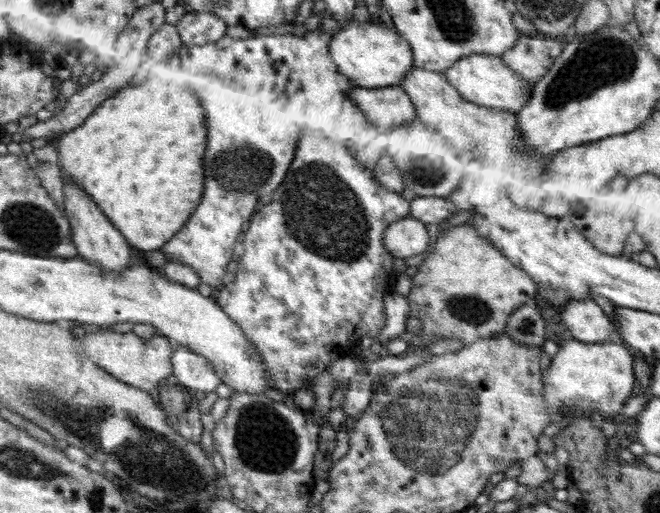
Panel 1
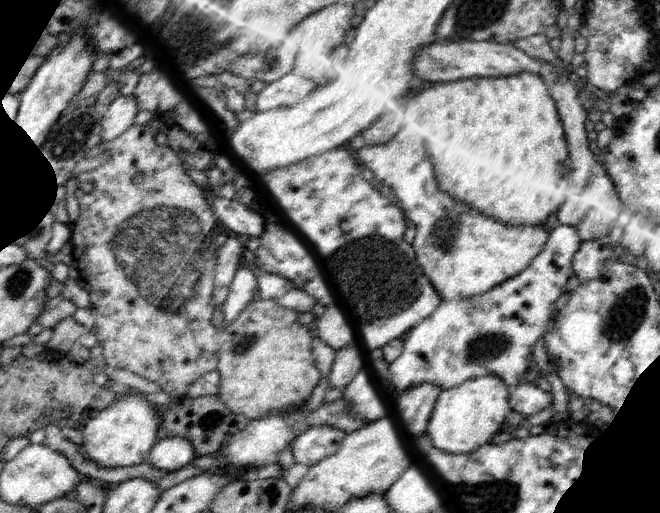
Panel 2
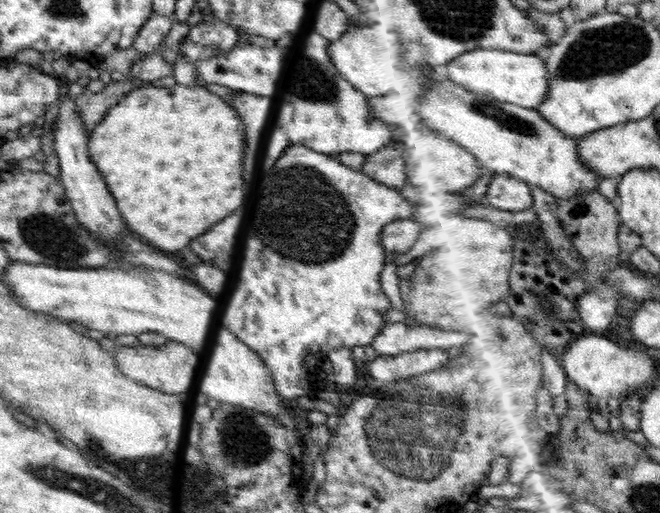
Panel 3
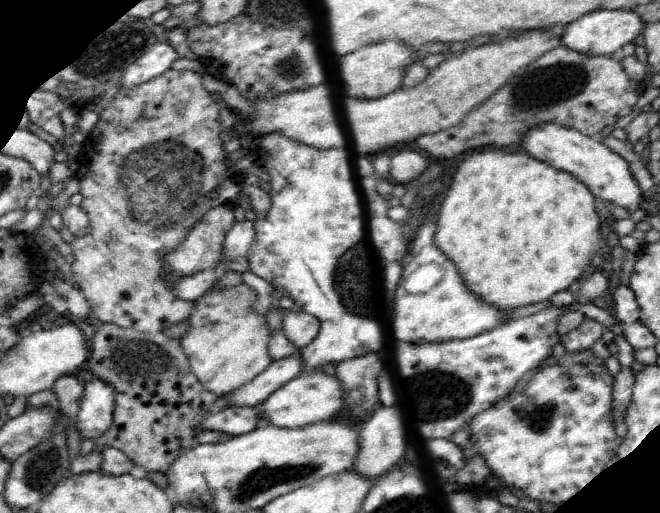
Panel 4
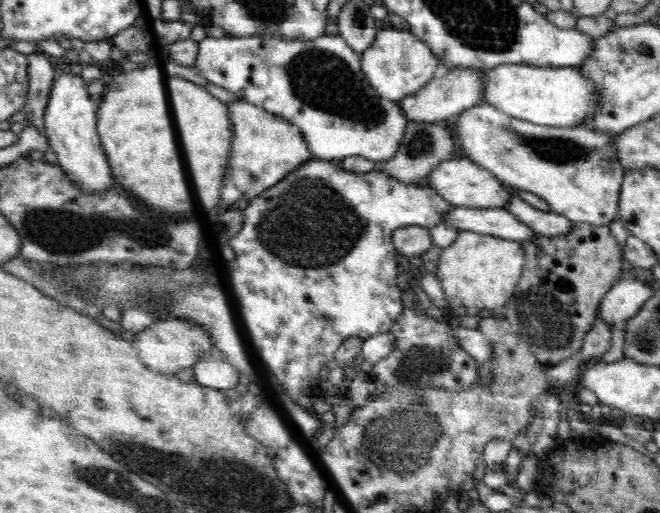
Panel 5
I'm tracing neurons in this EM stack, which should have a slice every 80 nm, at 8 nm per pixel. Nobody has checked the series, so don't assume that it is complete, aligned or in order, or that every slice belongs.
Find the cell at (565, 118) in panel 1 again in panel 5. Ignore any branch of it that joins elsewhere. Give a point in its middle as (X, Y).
(640, 70)

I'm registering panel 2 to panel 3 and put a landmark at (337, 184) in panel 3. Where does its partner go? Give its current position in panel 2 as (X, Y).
(376, 327)

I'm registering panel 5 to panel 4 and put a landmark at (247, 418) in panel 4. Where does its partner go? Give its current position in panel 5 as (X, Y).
(507, 202)

